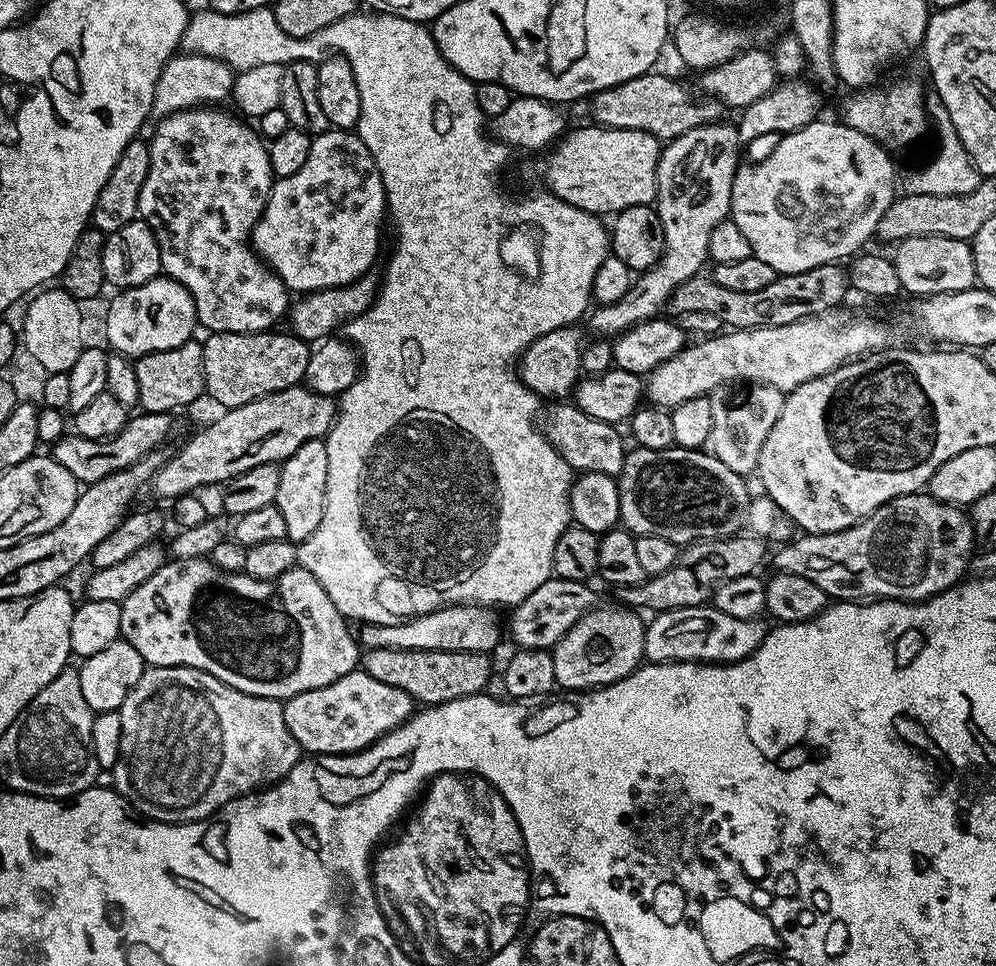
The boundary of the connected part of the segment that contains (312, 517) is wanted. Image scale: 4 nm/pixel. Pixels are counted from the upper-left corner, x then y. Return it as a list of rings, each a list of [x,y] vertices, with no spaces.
[[[323,439],[302,442],[290,458],[280,464],[278,494],[275,506],[286,518],[286,537],[293,542],[310,538],[322,522],[322,510],[326,506],[326,474],[330,470],[330,458],[326,458],[326,443]]]

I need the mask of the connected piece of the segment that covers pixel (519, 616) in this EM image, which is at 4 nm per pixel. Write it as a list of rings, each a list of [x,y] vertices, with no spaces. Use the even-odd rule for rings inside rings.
[[[550,578],[534,594],[530,594],[521,604],[511,609],[512,621],[507,621],[506,632],[512,635],[517,649],[521,648],[547,648],[552,649],[591,608],[597,607],[598,600],[594,593],[588,589],[589,585],[583,580],[561,580]]]

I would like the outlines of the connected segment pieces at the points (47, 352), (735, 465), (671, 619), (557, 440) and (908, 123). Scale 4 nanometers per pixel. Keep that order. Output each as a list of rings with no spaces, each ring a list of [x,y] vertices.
[[[60,286],[47,287],[32,299],[34,300],[29,304],[24,316],[24,328],[21,327],[20,330],[22,346],[31,352],[48,372],[68,372],[86,344],[83,338],[81,303]]]
[[[765,384],[755,385],[747,390],[748,397],[741,404],[723,404],[725,393],[720,390],[712,393],[710,399],[714,410],[714,426],[710,426],[707,443],[711,455],[716,456],[718,462],[730,466],[734,474],[745,478],[756,472],[762,442],[766,442],[766,434],[774,430],[774,422],[778,422],[778,414],[782,414],[785,397],[785,393]]]
[[[708,604],[657,612],[651,619],[644,630],[644,660],[654,664],[733,664],[735,660],[752,656],[770,630],[763,619],[734,618]]]
[[[556,402],[551,405],[548,413],[542,416],[542,431],[548,440],[566,458],[566,462],[577,473],[597,472],[607,476],[619,477],[626,447],[620,437],[621,429],[615,424],[598,422],[598,418],[590,418],[582,409],[577,408],[572,402]]]
[[[896,80],[888,89],[881,86],[869,86],[853,91],[852,96],[844,100],[843,123],[848,124],[854,130],[866,134],[871,140],[877,140],[878,143],[887,146],[889,149],[904,148],[907,144],[912,144],[915,140],[920,140],[924,136],[924,131],[929,131],[930,119],[928,109],[925,108],[926,89],[916,80]]]

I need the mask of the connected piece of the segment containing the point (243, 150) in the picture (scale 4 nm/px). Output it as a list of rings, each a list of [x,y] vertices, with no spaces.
[[[199,106],[183,109],[180,112],[172,113],[161,119],[156,126],[156,133],[148,144],[150,150],[150,174],[146,174],[146,182],[142,185],[140,195],[139,219],[144,220],[154,230],[158,250],[160,251],[160,267],[163,275],[172,280],[177,280],[182,286],[188,288],[188,293],[194,298],[196,307],[196,319],[201,329],[208,328],[209,333],[213,332],[266,332],[277,327],[280,319],[287,317],[290,312],[290,293],[287,286],[282,282],[274,269],[269,268],[256,254],[252,247],[252,228],[260,221],[266,210],[266,202],[272,193],[274,177],[270,158],[268,157],[268,144],[258,135],[255,127],[247,128],[239,115],[231,116],[223,112],[220,106]]]

